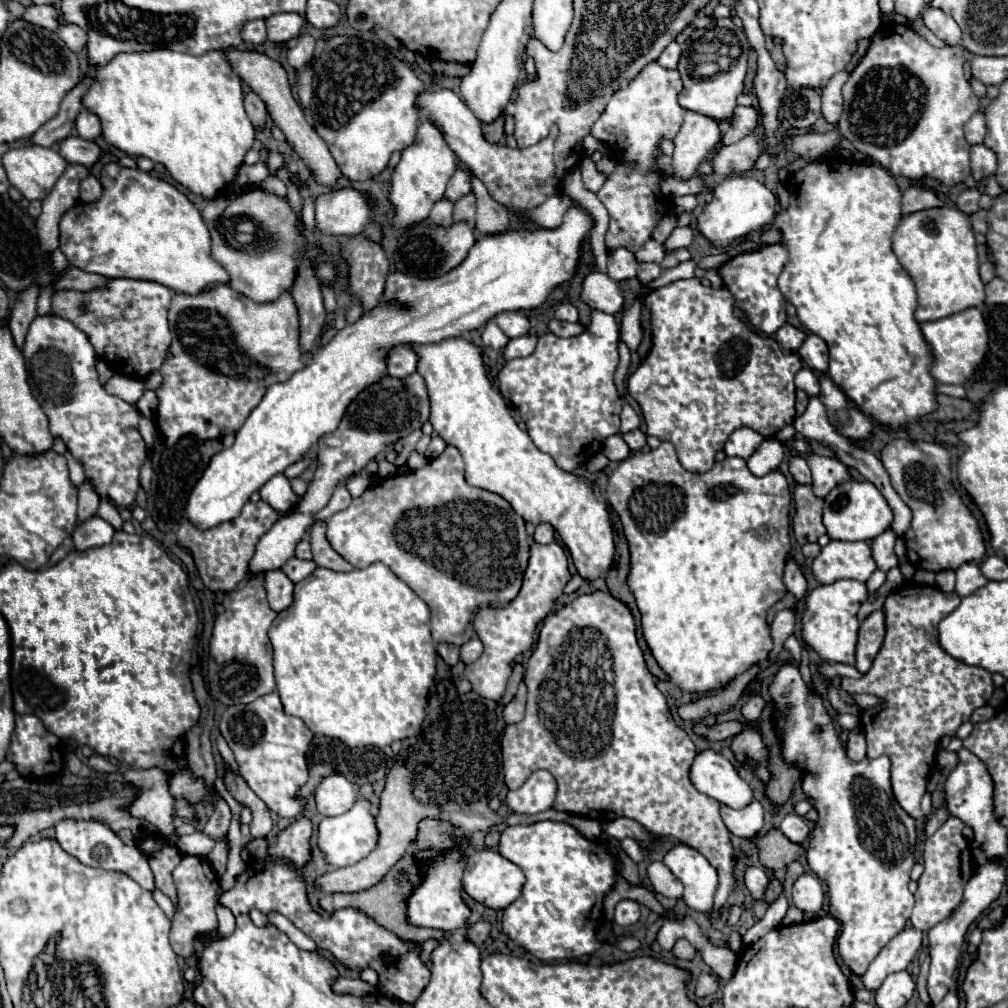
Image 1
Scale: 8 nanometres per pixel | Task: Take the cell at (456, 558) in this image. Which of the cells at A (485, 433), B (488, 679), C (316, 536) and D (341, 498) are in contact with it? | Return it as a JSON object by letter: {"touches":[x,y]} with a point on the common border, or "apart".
{"A":{"touches":[481,487]},"B":{"touches":[511,601]},"C":{"touches":[334,548]},"D":{"touches":[340,510]}}

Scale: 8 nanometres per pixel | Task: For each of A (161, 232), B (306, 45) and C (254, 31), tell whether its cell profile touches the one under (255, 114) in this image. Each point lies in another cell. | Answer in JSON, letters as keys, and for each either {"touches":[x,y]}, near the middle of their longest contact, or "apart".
{"A":"apart","B":"apart","C":"apart"}

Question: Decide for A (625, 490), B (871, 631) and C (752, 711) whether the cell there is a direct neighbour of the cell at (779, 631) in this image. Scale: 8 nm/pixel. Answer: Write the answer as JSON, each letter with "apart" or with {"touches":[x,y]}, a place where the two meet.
{"A":{"touches":[772,641]},"B":"apart","C":"apart"}

